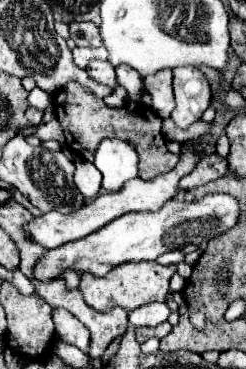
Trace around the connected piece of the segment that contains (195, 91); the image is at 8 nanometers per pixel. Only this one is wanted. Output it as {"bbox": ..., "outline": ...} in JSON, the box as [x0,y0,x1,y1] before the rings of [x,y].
{"bbox":[171,67,211,129],"outline":[[[191,67],[173,69],[173,91],[177,107],[171,113],[171,119],[177,127],[187,129],[191,123],[199,121],[203,111],[209,107],[211,89],[207,77]]]}

